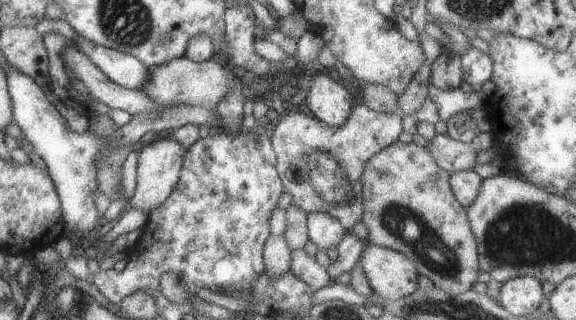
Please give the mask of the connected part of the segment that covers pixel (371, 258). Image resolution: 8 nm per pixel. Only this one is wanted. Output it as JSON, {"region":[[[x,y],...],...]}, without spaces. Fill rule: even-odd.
{"region":[[[370,241],[361,259],[362,269],[381,298],[396,300],[416,290],[419,271],[401,252],[376,246]]]}

